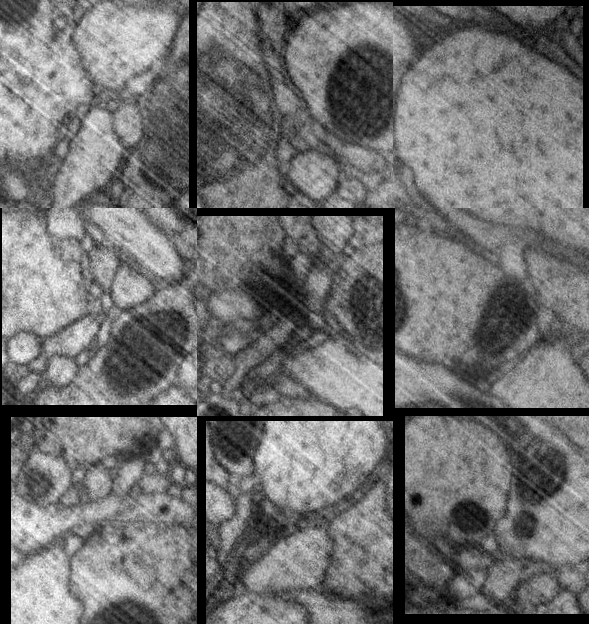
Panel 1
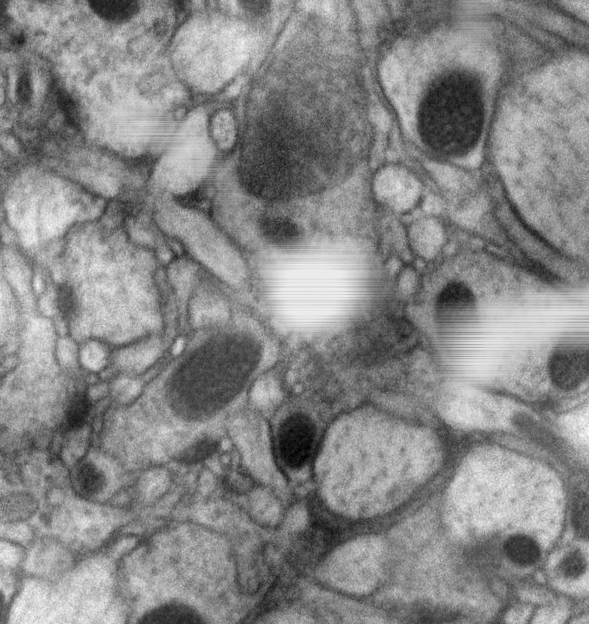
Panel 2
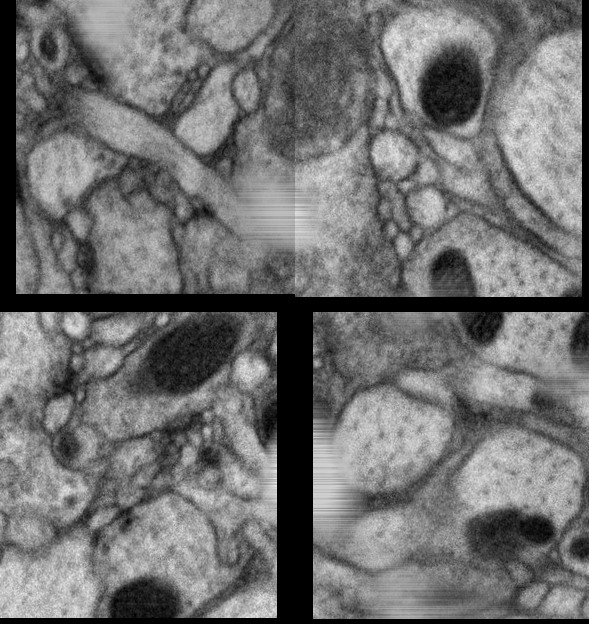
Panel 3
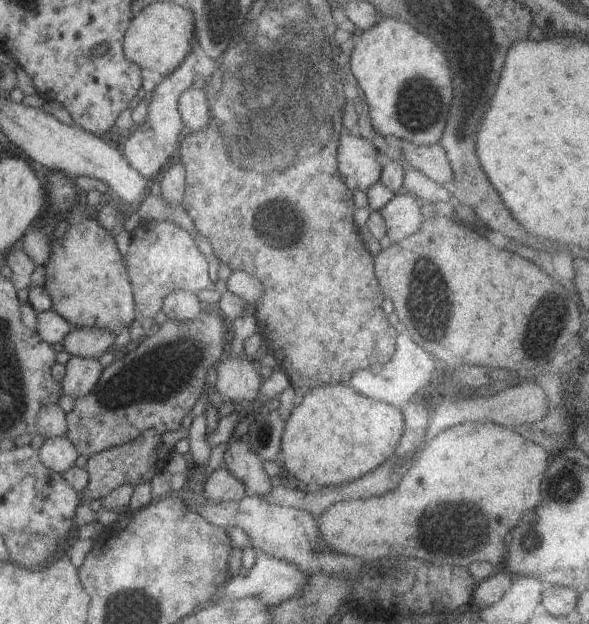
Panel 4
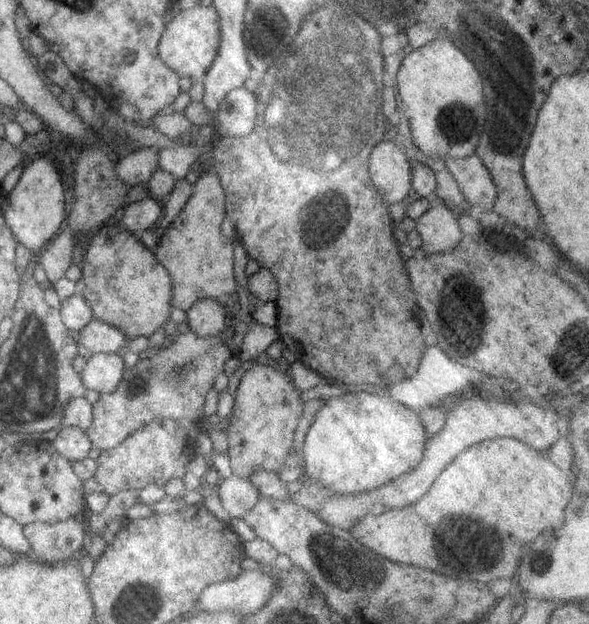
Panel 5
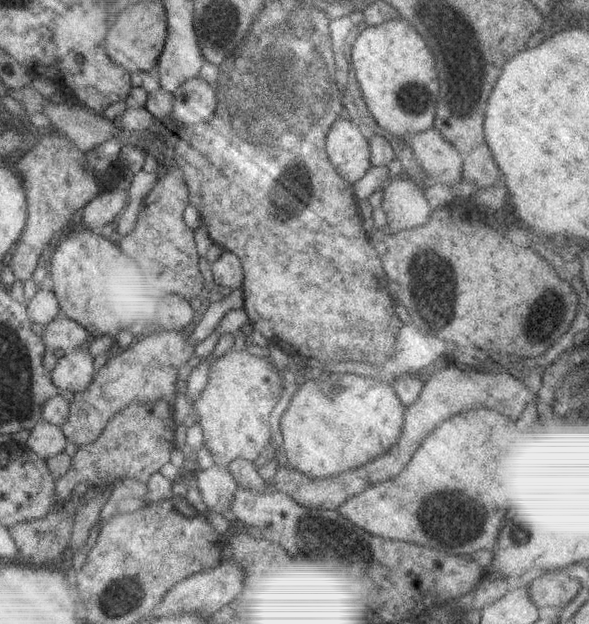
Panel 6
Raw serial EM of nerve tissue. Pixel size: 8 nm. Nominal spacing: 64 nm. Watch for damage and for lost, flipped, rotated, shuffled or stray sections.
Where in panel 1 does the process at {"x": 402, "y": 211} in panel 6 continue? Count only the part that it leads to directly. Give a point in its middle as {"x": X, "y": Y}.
{"x": 333, "y": 225}

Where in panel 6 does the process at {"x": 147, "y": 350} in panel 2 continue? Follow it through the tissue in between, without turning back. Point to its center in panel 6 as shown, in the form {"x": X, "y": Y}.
{"x": 62, "y": 333}

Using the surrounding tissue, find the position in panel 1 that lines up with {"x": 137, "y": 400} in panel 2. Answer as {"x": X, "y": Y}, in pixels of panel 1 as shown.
{"x": 66, "y": 389}

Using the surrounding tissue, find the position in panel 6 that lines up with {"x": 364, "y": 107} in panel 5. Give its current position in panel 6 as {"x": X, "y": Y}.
{"x": 318, "y": 87}

